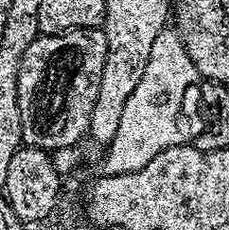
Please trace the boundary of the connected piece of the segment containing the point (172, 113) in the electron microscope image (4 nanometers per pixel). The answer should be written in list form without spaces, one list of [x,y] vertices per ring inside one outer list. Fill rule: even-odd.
[[[169,25],[158,33],[154,45],[150,48],[150,61],[146,65],[146,73],[142,73],[142,81],[130,93],[130,101],[126,101],[126,109],[122,112],[122,122],[118,124],[118,133],[114,133],[114,141],[106,145],[108,151],[104,155],[105,175],[121,175],[140,171],[158,153],[171,147],[181,146],[180,123],[176,118],[184,107],[184,98],[188,90],[198,83],[196,66],[190,61],[190,53],[186,53],[186,45],[182,45],[182,37],[175,26]]]

